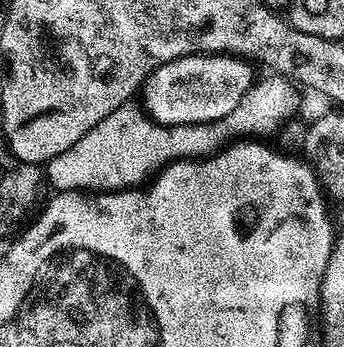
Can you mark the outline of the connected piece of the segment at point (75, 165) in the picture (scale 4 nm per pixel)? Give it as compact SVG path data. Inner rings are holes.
M265 75L239 99L239 105L218 121L202 125L160 125L140 104L130 103L111 111L107 119L95 123L79 143L67 147L47 162L47 181L62 193L74 191L120 191L144 186L172 161L200 159L238 139L269 139L294 116L297 93L294 82Z

